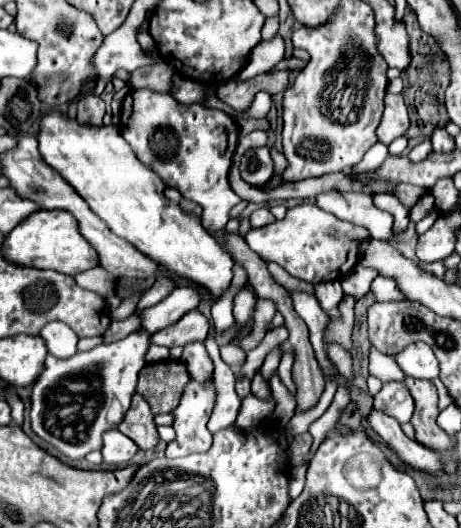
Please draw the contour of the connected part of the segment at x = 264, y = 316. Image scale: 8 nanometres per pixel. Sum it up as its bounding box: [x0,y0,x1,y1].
[235,299,276,351]

